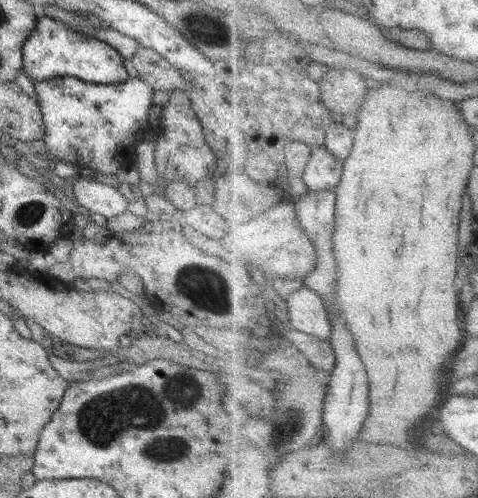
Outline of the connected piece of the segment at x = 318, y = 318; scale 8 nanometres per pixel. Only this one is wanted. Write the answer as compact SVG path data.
M304 287L288 299L288 320L293 327L318 339L331 341L334 334L334 322L320 293Z

